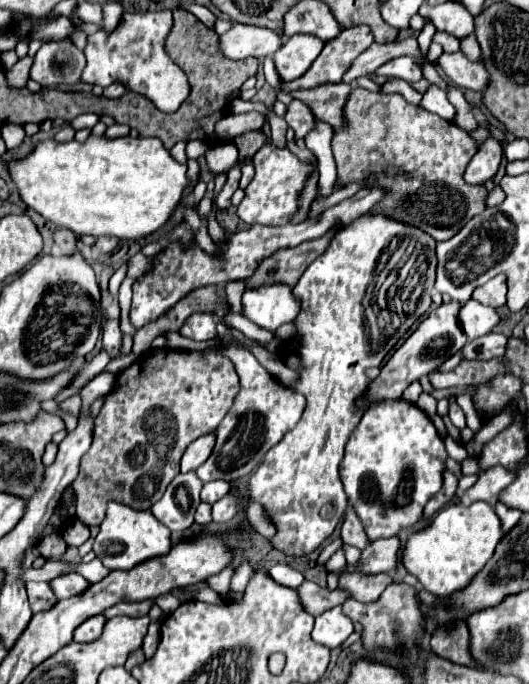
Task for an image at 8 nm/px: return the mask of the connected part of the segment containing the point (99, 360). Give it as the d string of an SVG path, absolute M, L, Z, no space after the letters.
M101 350L91 362L81 368L81 372L75 376L75 380L71 382L71 386L67 386L65 390L61 390L61 394L59 394L55 400L57 400L57 402L63 402L63 400L71 398L73 394L77 394L77 392L81 390L81 386L87 384L89 380L102 372L109 362L109 355L104 350Z

